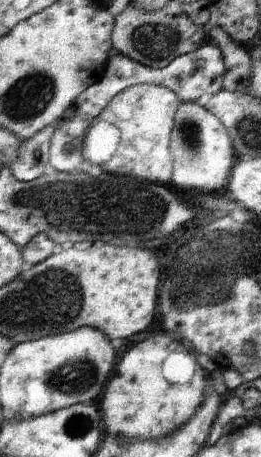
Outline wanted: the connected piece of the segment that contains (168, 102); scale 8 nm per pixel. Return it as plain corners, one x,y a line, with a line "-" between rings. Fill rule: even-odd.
147,84
128,87
112,98
93,122
98,124
106,121
120,130
120,142
114,156
106,162
106,172
134,176
156,184
170,184
173,162
170,137
174,115
180,103
181,100
168,88

